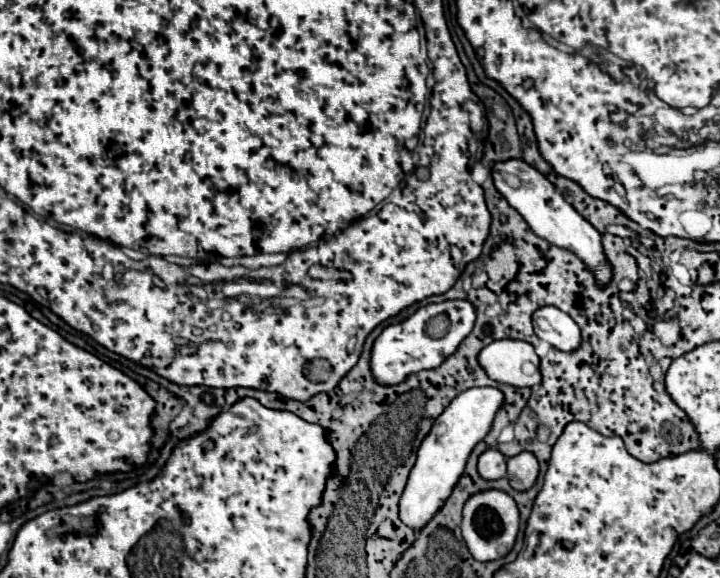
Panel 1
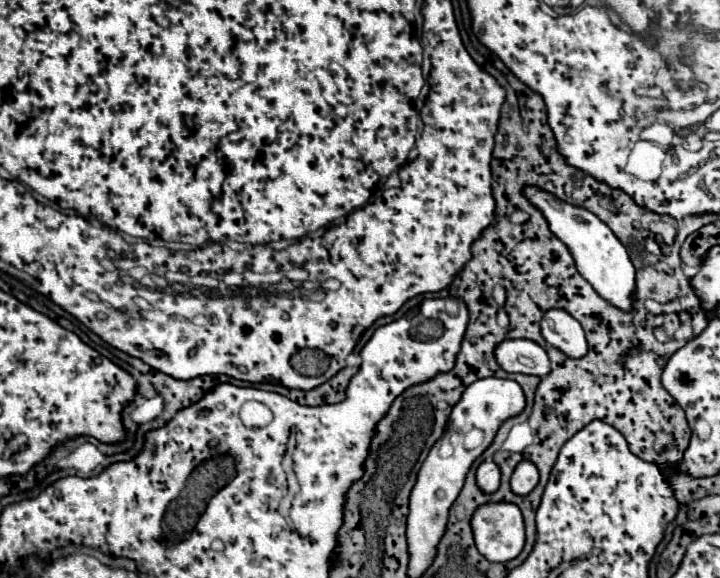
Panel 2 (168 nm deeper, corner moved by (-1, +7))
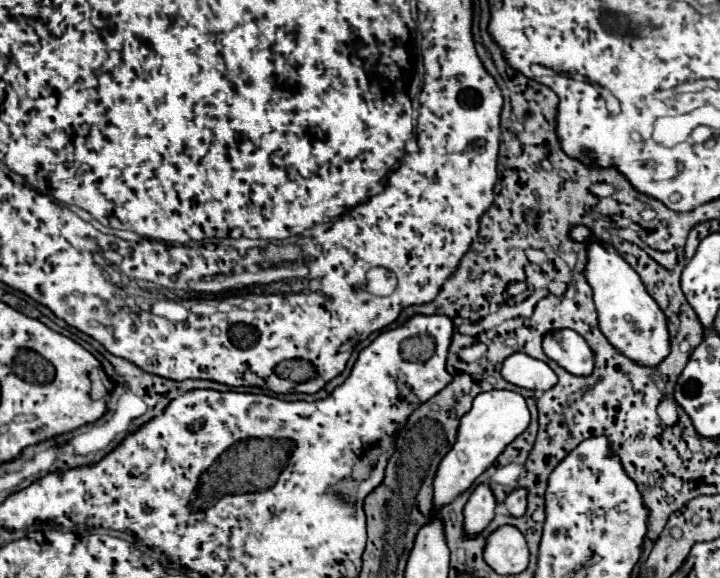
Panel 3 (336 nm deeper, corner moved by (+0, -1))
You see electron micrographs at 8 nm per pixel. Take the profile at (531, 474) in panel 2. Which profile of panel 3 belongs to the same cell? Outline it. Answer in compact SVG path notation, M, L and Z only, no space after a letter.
M516 488L516 490L504 500L504 504L506 504L506 508L508 508L508 512L510 512L512 516L522 516L522 514L526 512L526 506L528 506L526 496L528 496L526 488Z

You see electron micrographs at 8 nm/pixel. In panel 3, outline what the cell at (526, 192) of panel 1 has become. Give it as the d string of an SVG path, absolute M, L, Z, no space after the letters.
M574 226L568 232L570 240L584 244L586 248L586 266L584 276L594 292L594 304L598 310L598 326L602 334L614 344L622 354L630 356L638 364L654 368L670 352L668 328L664 312L658 308L654 298L646 292L636 270L616 252L612 244L592 238L592 232L586 226Z

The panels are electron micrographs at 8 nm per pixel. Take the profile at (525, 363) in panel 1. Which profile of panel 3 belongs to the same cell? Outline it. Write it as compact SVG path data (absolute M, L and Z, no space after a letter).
M514 352L504 360L502 376L510 384L528 390L550 390L558 380L546 362L536 360L524 352Z

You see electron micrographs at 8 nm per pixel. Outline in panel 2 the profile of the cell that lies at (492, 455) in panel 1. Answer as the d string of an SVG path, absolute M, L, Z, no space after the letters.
M485 460L477 468L477 484L485 494L493 494L499 488L499 478L501 478L499 466L493 460Z

